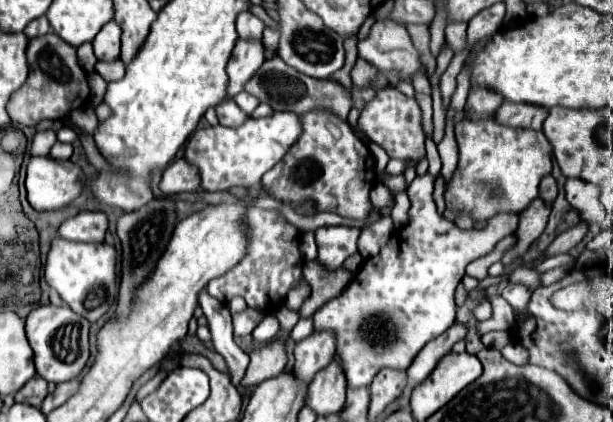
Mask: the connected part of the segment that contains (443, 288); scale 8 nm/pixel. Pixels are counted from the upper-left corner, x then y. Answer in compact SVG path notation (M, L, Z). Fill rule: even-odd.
M428 171L408 185L408 223L392 233L378 255L364 259L350 285L312 317L314 331L334 333L334 355L340 361L348 389L368 387L384 367L408 369L418 351L454 323L454 291L466 265L488 255L502 237L518 227L518 215L500 213L484 229L462 231L436 211L432 189L434 175Z

